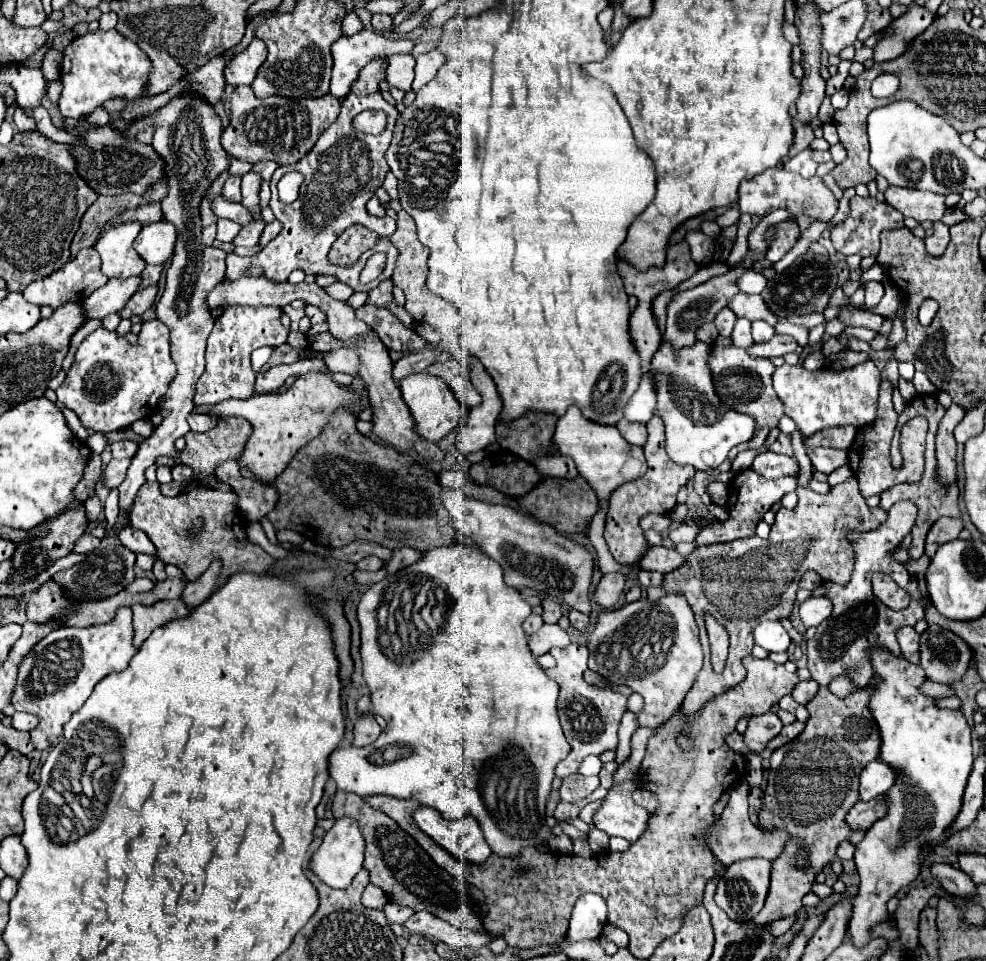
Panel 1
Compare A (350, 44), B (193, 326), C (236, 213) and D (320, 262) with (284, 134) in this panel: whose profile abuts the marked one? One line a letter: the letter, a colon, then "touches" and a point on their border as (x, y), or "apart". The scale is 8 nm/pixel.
A: touches (334, 97)
B: touches (221, 145)
C: apart
D: touches (317, 139)

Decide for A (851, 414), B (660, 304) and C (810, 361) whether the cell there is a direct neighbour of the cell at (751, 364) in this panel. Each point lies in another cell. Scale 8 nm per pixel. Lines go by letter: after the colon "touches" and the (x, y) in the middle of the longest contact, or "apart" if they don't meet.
A: touches (776, 392)
B: apart
C: apart

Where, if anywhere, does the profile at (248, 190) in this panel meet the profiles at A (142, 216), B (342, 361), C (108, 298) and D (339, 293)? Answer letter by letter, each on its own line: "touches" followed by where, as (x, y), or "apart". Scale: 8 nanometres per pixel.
A: apart
B: apart
C: apart
D: apart

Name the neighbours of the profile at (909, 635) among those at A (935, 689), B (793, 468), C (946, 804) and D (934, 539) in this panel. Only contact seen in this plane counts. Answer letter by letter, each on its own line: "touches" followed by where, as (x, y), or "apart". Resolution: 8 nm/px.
A: apart
B: apart
C: touches (909, 660)
D: apart

